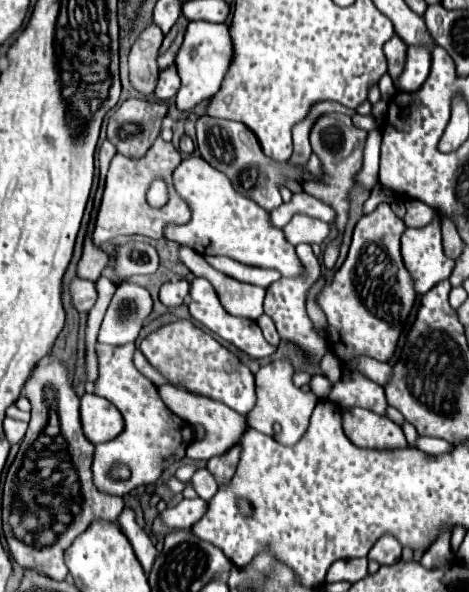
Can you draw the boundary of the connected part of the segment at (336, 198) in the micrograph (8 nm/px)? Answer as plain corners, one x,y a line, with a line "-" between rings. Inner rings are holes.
330,113
330,115
322,115
314,129
310,131
310,143
312,143
312,151
320,157
322,165
324,165
324,183
312,183
306,181
304,189
322,199
324,203
328,203
334,211
336,211
336,227
338,231
344,229
346,219
348,219
348,193
354,187
354,175
360,171
362,165
362,151
364,151
364,141
366,141
366,131
358,129
352,125
348,115
338,115
338,113

